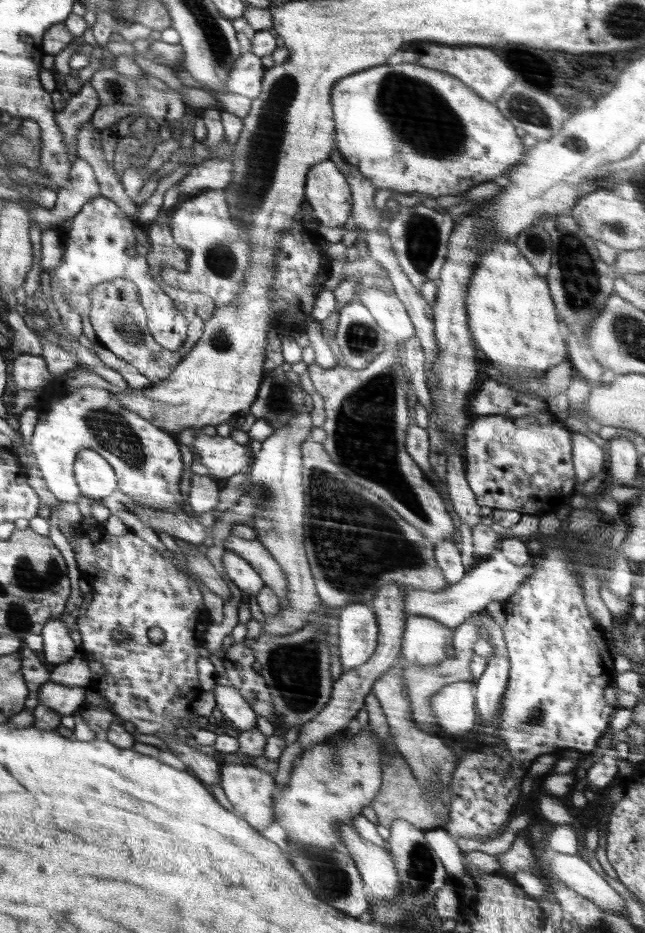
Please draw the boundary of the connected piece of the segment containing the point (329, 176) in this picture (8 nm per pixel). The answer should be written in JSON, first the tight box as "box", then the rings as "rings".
{"box":[307,159,351,228],"rings":[[[330,159],[315,164],[308,172],[307,199],[324,228],[342,227],[351,215],[351,188]]]}

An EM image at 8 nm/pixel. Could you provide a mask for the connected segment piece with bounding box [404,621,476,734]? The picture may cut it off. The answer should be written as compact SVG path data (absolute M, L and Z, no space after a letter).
M464 621L464 624L453 629L454 634L452 642L457 648L454 658L446 658L436 666L418 666L410 663L404 668L410 692L411 707L414 712L415 724L426 733L435 734L436 729L438 729L436 717L433 715L432 709L430 708L429 700L431 699L431 696L446 685L458 681L474 681L469 669L469 664L475 656L474 652L472 652L473 648L471 646L476 638L472 636L472 630L464 630L464 628L470 628L470 624L472 624L472 622Z

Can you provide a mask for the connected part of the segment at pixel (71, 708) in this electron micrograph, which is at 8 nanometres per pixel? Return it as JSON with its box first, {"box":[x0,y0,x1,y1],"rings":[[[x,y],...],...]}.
{"box":[38,681,87,715],"rings":[[[48,681],[38,690],[39,704],[55,710],[59,715],[73,715],[87,705],[85,687],[70,687]]]}

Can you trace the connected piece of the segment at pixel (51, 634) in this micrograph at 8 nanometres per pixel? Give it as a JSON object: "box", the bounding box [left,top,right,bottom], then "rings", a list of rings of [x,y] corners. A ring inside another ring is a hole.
{"box":[41,618,80,666],"rings":[[[59,618],[49,620],[41,635],[44,639],[42,657],[47,664],[55,666],[68,662],[80,652],[68,634],[65,623]]]}

